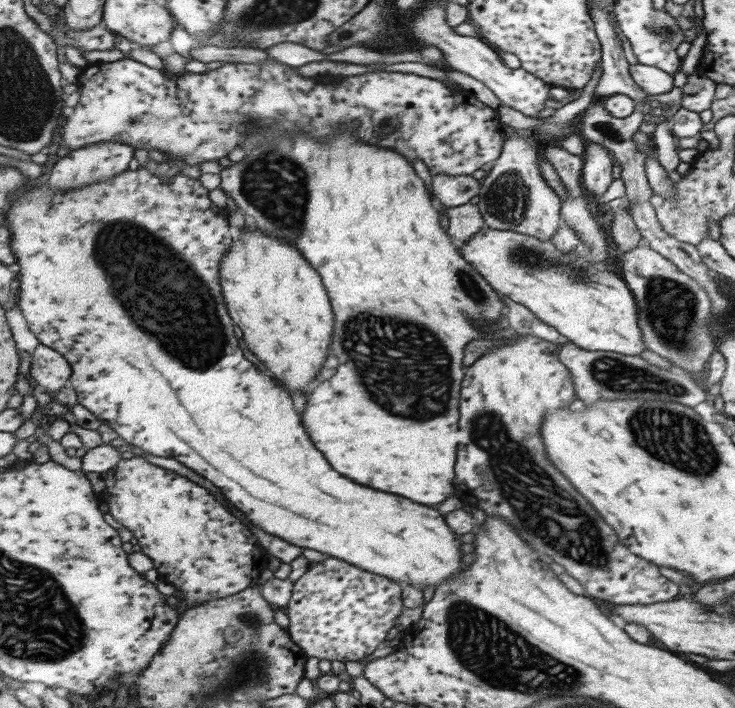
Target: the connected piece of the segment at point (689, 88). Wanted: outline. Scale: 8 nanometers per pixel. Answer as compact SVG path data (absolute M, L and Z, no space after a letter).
M698 72L689 75L687 82L681 87L680 108L698 114L710 108L713 102L715 83Z

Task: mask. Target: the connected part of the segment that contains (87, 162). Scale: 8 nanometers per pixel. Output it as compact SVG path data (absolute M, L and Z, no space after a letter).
M109 141L91 144L79 150L71 150L65 157L55 163L48 180L49 186L55 190L73 190L95 183L105 183L114 177L119 177L129 168L135 156L135 148L128 144Z

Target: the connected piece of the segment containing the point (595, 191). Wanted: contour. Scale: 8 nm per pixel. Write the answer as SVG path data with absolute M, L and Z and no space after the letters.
M584 141L581 186L587 194L601 196L611 182L611 166L615 163L607 151L603 145Z

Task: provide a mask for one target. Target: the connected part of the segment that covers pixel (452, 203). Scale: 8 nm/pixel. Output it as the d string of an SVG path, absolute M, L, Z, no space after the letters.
M433 175L431 184L433 197L445 207L461 207L468 204L471 198L480 195L482 181L475 180L471 175Z

